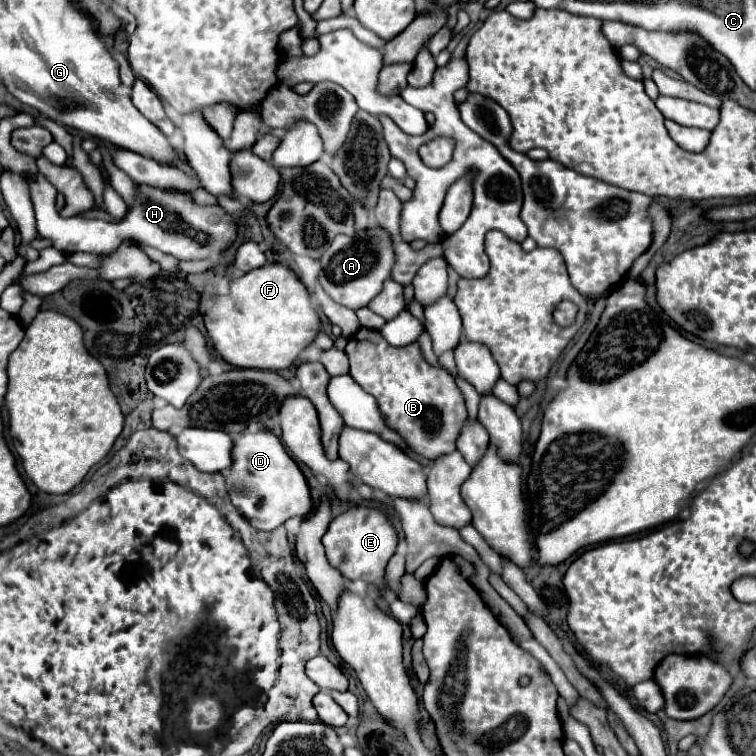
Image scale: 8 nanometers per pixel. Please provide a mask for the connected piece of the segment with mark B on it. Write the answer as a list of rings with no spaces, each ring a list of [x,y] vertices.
[[[362,329],[356,335],[348,339],[346,355],[350,359],[350,375],[352,379],[378,401],[378,409],[390,429],[402,435],[402,439],[422,457],[426,459],[438,459],[452,451],[456,451],[456,439],[460,435],[460,427],[466,423],[466,405],[464,397],[456,385],[456,381],[444,371],[428,365],[422,359],[420,347],[416,343],[406,347],[392,347],[386,343],[386,339],[378,331]]]

